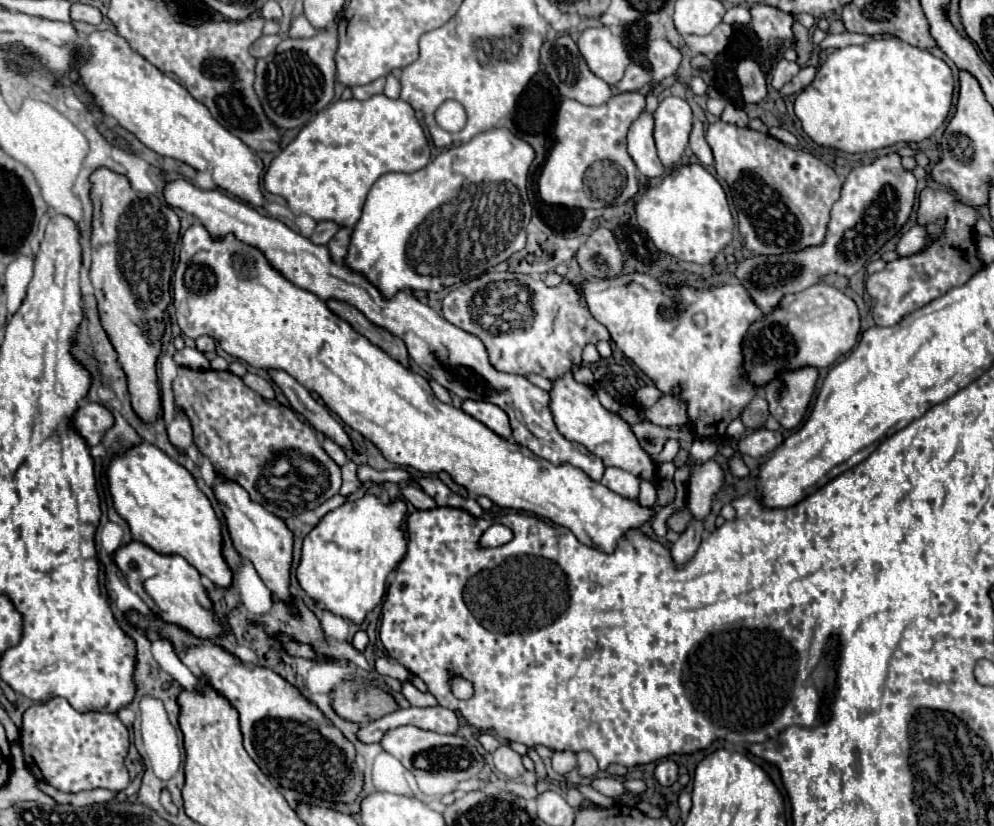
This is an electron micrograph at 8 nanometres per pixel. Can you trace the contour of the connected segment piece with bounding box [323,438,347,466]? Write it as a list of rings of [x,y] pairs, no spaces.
[[[325,438],[325,442],[323,442],[323,450],[335,460],[337,466],[343,466],[343,464],[347,462],[347,456],[345,456],[343,448],[341,448],[339,444],[335,444],[331,438]]]

